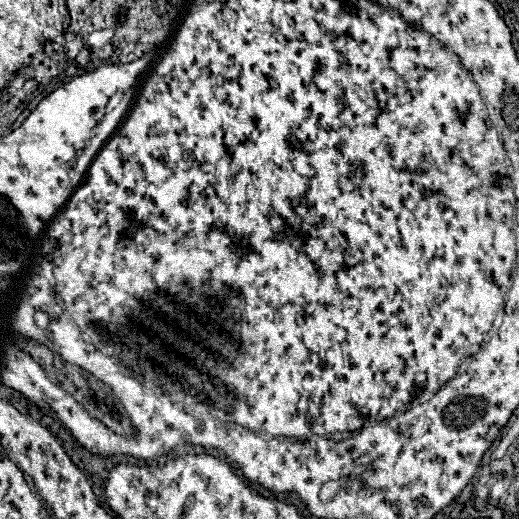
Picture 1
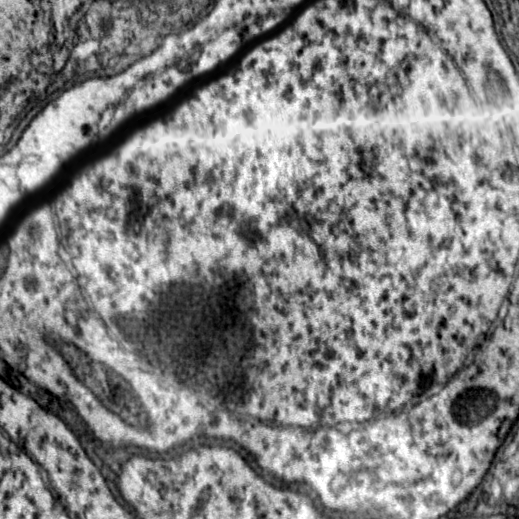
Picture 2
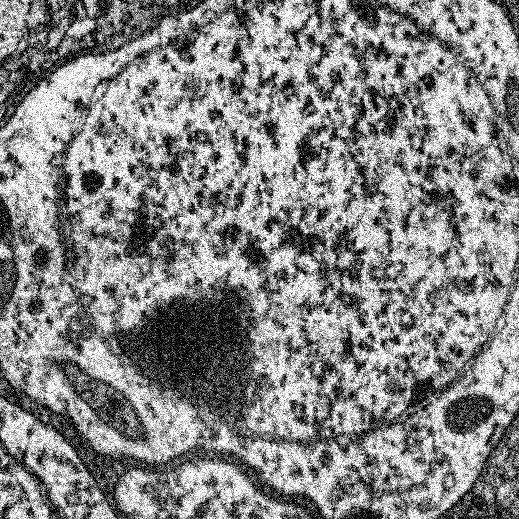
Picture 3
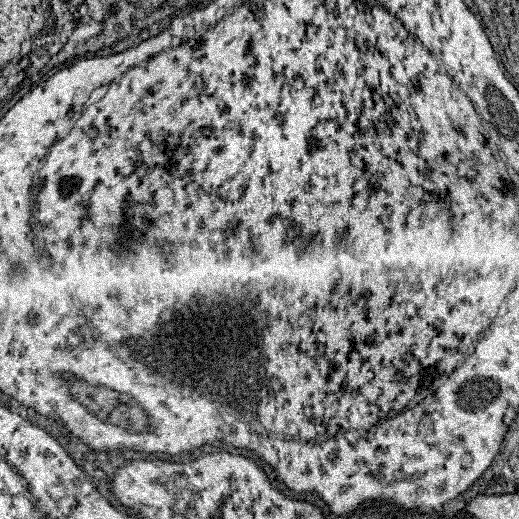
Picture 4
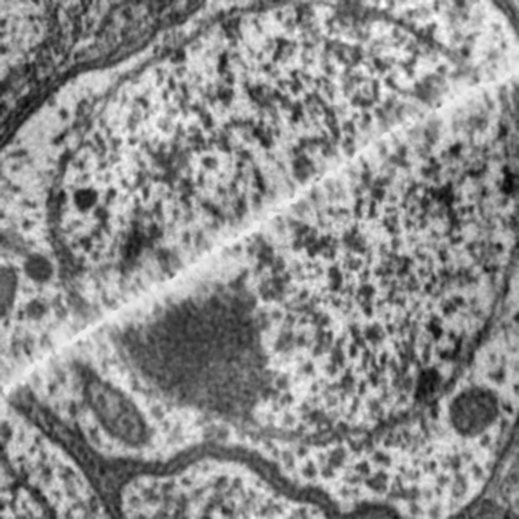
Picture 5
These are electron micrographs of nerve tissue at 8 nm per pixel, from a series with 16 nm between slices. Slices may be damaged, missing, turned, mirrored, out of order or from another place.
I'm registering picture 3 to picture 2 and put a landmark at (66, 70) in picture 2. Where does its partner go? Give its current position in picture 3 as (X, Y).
(61, 48)

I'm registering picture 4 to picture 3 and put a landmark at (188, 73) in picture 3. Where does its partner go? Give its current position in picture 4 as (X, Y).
(199, 71)

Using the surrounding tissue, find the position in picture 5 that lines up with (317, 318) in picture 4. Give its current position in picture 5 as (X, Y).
(320, 311)

